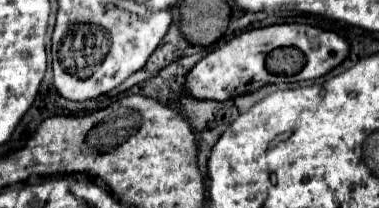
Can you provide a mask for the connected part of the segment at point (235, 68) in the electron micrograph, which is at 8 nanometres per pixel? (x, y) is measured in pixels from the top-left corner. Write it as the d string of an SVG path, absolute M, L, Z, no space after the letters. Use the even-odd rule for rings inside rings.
M281 24L281 26L267 26L267 28L259 28L259 30L249 30L249 32L235 36L231 42L213 50L201 62L197 62L193 66L193 70L185 76L183 90L189 98L195 98L195 100L225 102L233 96L255 92L257 88L253 88L253 84L255 86L257 84L269 86L269 84L277 84L277 82L315 80L315 78L327 74L331 68L335 68L347 56L347 52L349 52L347 40L343 40L341 36L337 36L333 32L313 28L309 24ZM277 46L299 48L307 58L305 68L295 76L273 76L273 74L269 74L267 68L265 68L265 56L271 50L275 50Z

